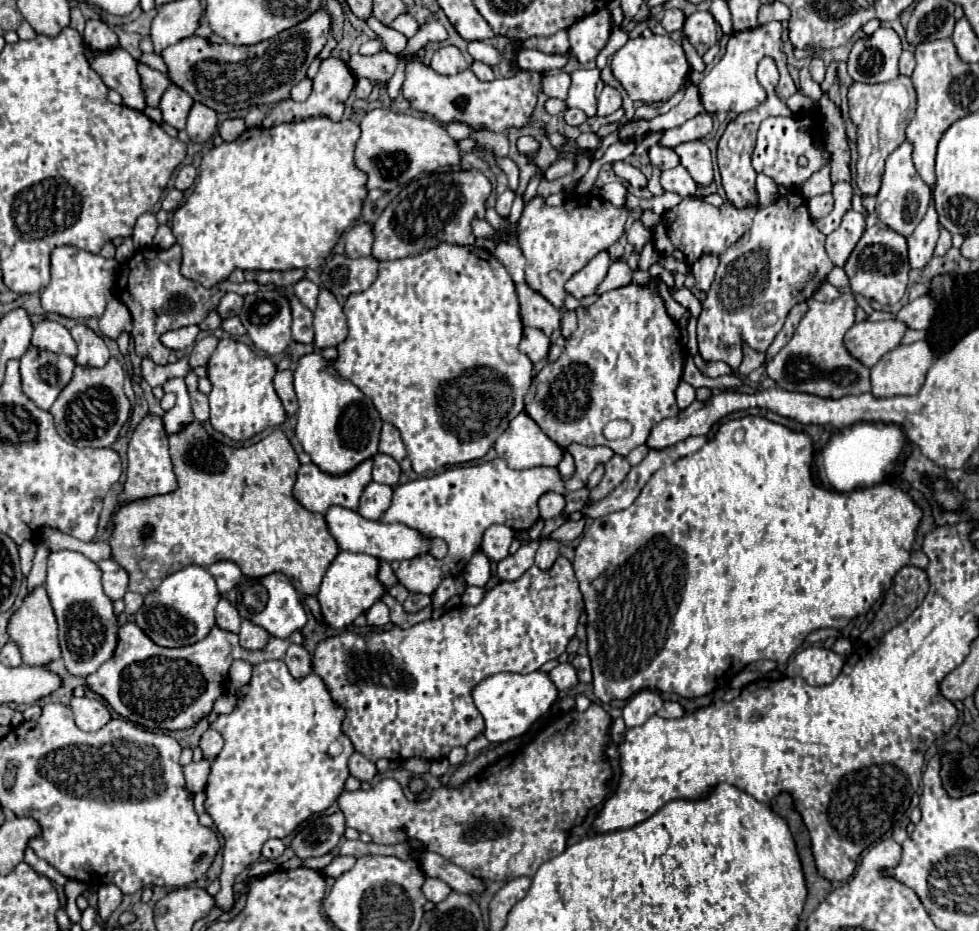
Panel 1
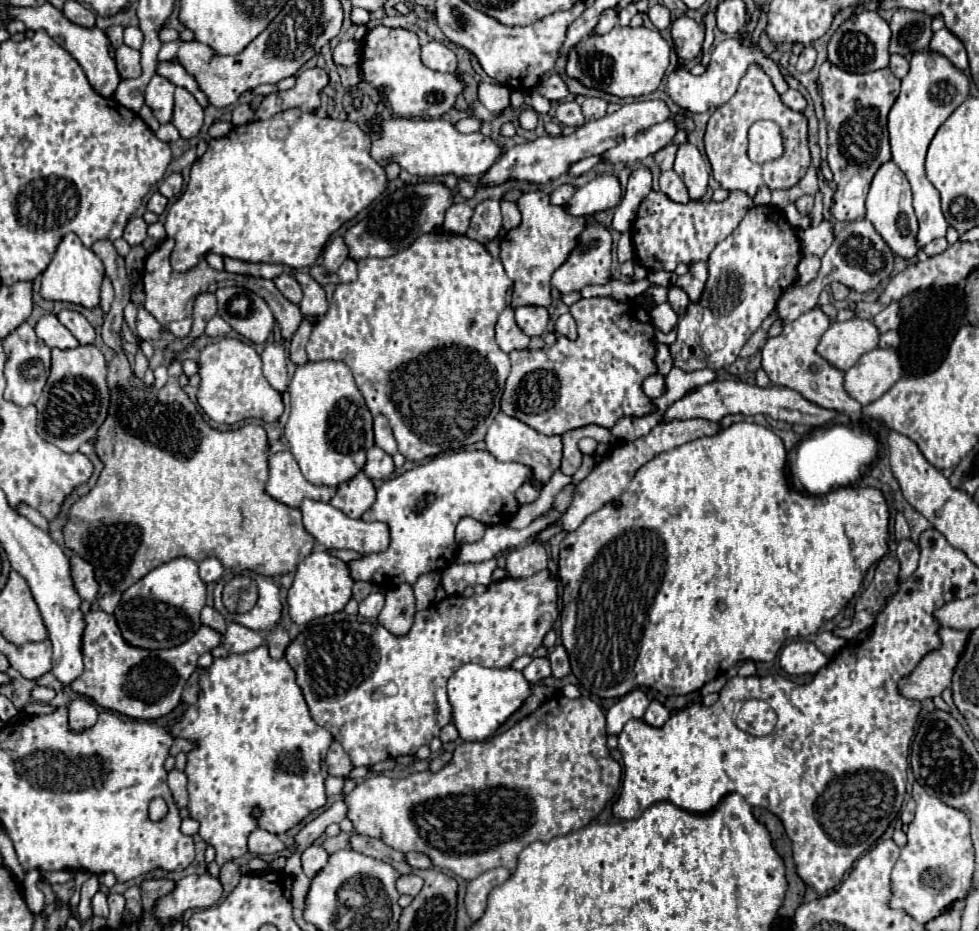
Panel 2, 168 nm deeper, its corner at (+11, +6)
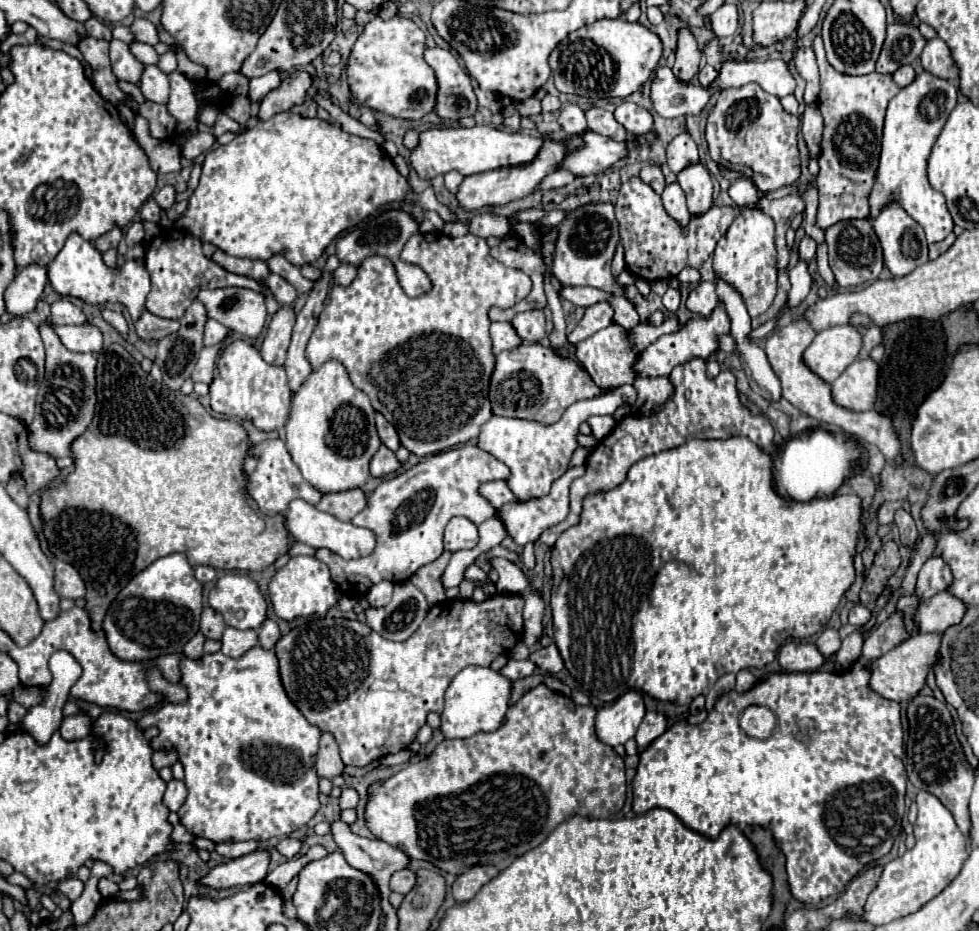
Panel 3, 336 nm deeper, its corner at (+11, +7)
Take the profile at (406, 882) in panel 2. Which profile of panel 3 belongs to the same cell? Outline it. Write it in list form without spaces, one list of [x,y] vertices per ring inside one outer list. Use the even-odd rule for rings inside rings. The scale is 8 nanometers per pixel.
[[[401,869],[401,871],[393,873],[391,883],[389,883],[391,891],[403,893],[403,895],[405,895],[405,893],[409,893],[409,891],[413,889],[413,885],[415,885],[415,873],[413,873],[413,871],[409,871],[409,869]]]

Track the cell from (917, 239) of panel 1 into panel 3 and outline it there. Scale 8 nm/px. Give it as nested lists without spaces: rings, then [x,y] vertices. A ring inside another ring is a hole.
[[[927,71],[915,77],[915,81],[901,89],[887,107],[885,127],[881,137],[881,157],[873,189],[869,191],[871,219],[881,213],[885,201],[899,203],[923,229],[929,243],[943,241],[953,231],[953,219],[947,211],[943,193],[935,191],[927,181],[927,159],[933,143],[937,141],[949,113],[957,103],[957,89]]]

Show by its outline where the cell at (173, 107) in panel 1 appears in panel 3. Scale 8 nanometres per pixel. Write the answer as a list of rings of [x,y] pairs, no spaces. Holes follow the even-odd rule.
[[[147,65],[143,69],[141,81],[139,81],[139,89],[141,89],[141,93],[143,93],[143,97],[147,101],[153,101],[153,103],[167,103],[169,101],[167,75],[155,65]]]

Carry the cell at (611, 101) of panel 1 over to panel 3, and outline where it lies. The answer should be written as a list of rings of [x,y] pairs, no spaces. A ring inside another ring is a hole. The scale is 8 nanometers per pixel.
[[[593,107],[585,115],[587,115],[587,123],[589,123],[591,131],[595,131],[599,135],[605,135],[613,141],[629,141],[631,139],[627,129],[615,121],[613,113],[609,113],[601,107]]]

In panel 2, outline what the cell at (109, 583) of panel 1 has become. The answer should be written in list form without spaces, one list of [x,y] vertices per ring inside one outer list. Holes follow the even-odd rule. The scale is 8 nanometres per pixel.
[[[71,554],[71,570],[73,570],[73,580],[75,580],[75,588],[77,588],[79,596],[87,602],[93,602],[99,594],[93,566],[89,566],[89,562],[85,562],[81,556]]]

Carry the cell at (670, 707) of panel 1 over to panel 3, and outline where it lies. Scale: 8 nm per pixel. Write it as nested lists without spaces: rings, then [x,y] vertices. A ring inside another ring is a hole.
[[[655,711],[647,713],[647,715],[643,717],[643,723],[641,723],[639,729],[637,729],[637,735],[635,735],[639,755],[649,747],[651,741],[655,741],[659,735],[663,735],[665,729],[667,729],[667,719],[665,719],[665,715],[655,713]]]

